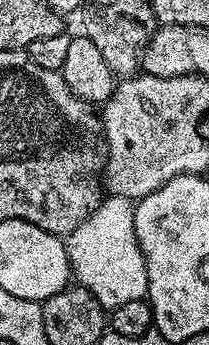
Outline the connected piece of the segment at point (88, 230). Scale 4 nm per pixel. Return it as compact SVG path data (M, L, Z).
M103 196L91 213L65 238L66 254L70 260L73 280L84 286L107 311L112 311L123 303L132 303L132 299L146 297L148 267L144 263L144 255L140 251L140 243L136 239L134 206L135 202L129 197Z

